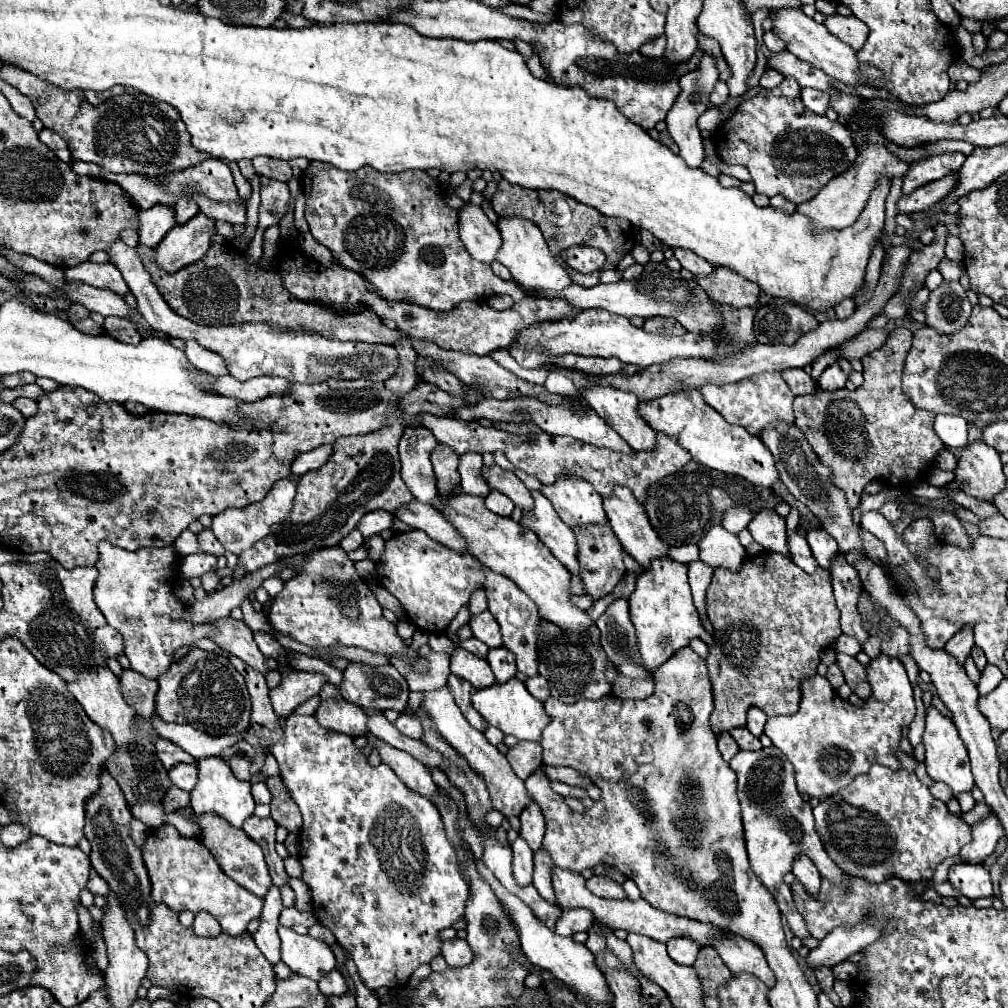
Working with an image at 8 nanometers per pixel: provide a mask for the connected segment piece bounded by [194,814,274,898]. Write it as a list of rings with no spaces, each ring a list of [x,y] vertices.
[[[206,814],[206,816],[194,816],[194,820],[200,824],[200,830],[202,830],[202,844],[214,854],[214,858],[218,860],[220,868],[226,870],[226,874],[242,884],[246,890],[250,890],[252,894],[258,894],[260,898],[266,898],[268,890],[274,886],[272,878],[270,878],[270,872],[268,872],[268,864],[264,860],[264,854],[262,854],[262,848],[246,836],[244,830],[238,830],[238,828],[230,828],[226,822],[222,822],[222,818],[216,818],[216,814]]]

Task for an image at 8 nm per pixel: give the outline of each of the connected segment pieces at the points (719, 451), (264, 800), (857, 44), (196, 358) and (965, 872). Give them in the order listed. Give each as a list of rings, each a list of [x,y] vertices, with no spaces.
[[[698,392],[666,394],[646,404],[640,402],[638,410],[654,430],[678,438],[678,444],[688,450],[696,462],[720,470],[724,474],[742,476],[748,482],[754,482],[754,486],[770,486],[774,490],[778,484],[782,484],[780,474],[774,466],[774,458],[770,450],[762,444],[762,440],[748,434],[742,426],[726,422],[716,410],[710,410],[710,406],[702,402],[702,396]]]
[[[256,782],[252,786],[252,796],[254,796],[254,800],[258,804],[268,804],[270,802],[270,792],[268,792],[268,788],[266,788],[264,782]]]
[[[828,16],[824,26],[828,28],[830,34],[834,34],[836,38],[840,38],[842,42],[850,44],[854,50],[860,50],[868,38],[868,28],[862,24],[862,20],[858,20],[856,16]]]
[[[194,340],[186,342],[186,356],[196,368],[200,368],[200,370],[204,370],[208,374],[214,374],[214,376],[226,376],[228,374],[224,358],[218,356],[216,352],[206,350],[204,346],[200,346]]]
[[[954,864],[948,872],[950,884],[970,900],[994,896],[990,872],[982,864]]]

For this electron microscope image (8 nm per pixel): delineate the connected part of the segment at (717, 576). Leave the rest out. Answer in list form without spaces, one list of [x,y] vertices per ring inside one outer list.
[[[780,552],[748,556],[744,566],[736,572],[722,570],[722,566],[714,570],[714,578],[706,596],[706,612],[714,626],[714,640],[706,658],[714,690],[714,710],[710,714],[710,726],[714,734],[742,728],[746,724],[746,712],[752,706],[760,708],[768,716],[794,714],[802,698],[802,680],[816,674],[822,650],[832,646],[834,640],[842,634],[830,572],[816,568],[816,572],[806,574]]]

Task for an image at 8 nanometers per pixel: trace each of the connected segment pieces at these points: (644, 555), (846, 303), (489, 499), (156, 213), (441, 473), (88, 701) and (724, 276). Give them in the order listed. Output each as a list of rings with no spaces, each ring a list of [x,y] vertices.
[[[616,488],[614,496],[604,498],[604,510],[606,516],[610,520],[612,532],[616,534],[616,538],[620,540],[620,544],[624,546],[624,550],[638,562],[642,564],[642,568],[650,568],[650,562],[654,558],[668,558],[668,550],[670,546],[666,542],[662,542],[662,538],[658,538],[656,530],[650,526],[648,516],[644,512],[644,508],[638,504],[638,500],[634,498],[634,494],[630,494],[630,490],[626,488]]]
[[[852,298],[842,300],[842,302],[840,302],[840,304],[836,304],[836,308],[834,308],[836,318],[848,318],[848,316],[854,312],[854,308],[856,308],[856,302],[854,302]]]
[[[492,490],[492,492],[486,496],[484,504],[486,504],[486,508],[488,508],[490,512],[494,512],[494,514],[498,514],[498,516],[510,516],[512,510],[514,510],[514,502],[512,502],[508,496],[504,496],[502,492],[496,492],[496,490]]]
[[[156,204],[150,210],[138,210],[138,222],[140,222],[140,246],[156,248],[164,234],[174,228],[174,210],[164,204]]]
[[[438,444],[438,448],[432,452],[432,464],[434,464],[434,474],[438,478],[440,494],[452,494],[460,482],[456,470],[458,454],[454,454],[448,446]]]
[[[96,668],[92,672],[82,672],[78,674],[78,680],[68,684],[68,690],[72,696],[80,702],[88,718],[98,724],[102,730],[110,732],[116,746],[126,746],[134,740],[136,734],[136,712],[124,702],[122,692],[120,692],[120,682],[118,678],[110,672],[110,668]]]
[[[714,266],[712,274],[696,276],[694,280],[698,280],[698,286],[702,286],[702,290],[710,296],[712,302],[730,304],[736,308],[754,306],[758,302],[760,286],[742,278],[738,272],[730,268]]]

